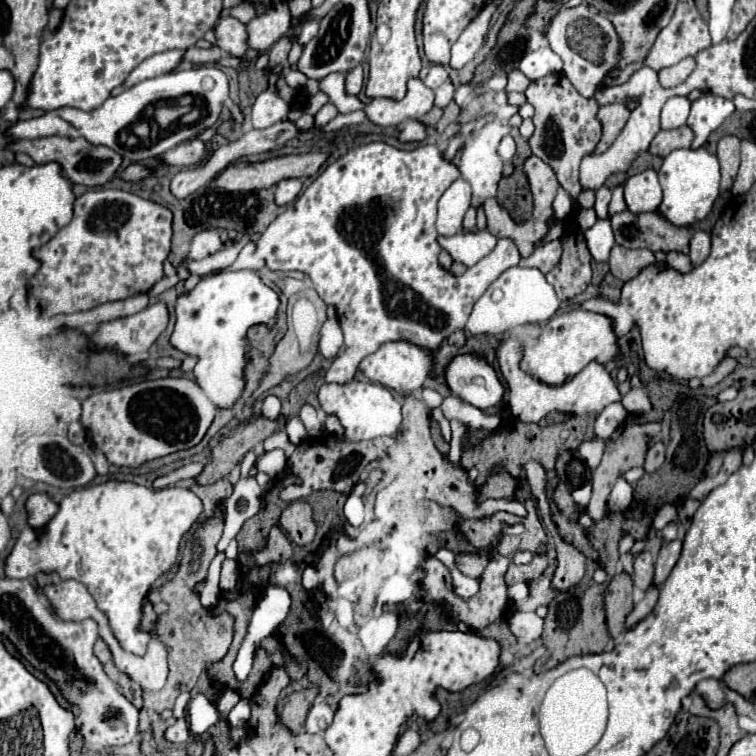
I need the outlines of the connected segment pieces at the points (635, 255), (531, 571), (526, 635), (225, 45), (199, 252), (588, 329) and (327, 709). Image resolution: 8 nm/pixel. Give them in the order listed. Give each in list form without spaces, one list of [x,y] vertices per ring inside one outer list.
[[[611,250],[609,270],[619,280],[635,278],[643,268],[655,262],[655,254],[651,250]]]
[[[535,552],[533,554],[533,560],[529,564],[511,564],[511,580],[507,578],[509,584],[515,584],[515,582],[531,582],[535,580],[537,576],[541,576],[541,572],[545,570],[547,562],[545,562],[545,554],[541,552]]]
[[[515,612],[507,618],[507,622],[521,642],[533,642],[543,634],[543,620],[535,612]]]
[[[221,18],[215,26],[215,34],[217,46],[221,50],[225,50],[229,56],[245,58],[245,52],[249,50],[249,40],[243,22],[239,22],[237,18]]]
[[[203,230],[193,238],[189,256],[195,260],[201,260],[201,258],[207,258],[207,256],[219,252],[221,248],[223,248],[223,244],[219,238],[219,230]]]
[[[581,308],[553,316],[543,328],[533,348],[527,348],[527,374],[537,376],[545,384],[557,386],[563,384],[567,378],[575,376],[577,372],[581,372],[593,360],[607,364],[619,352],[617,336],[611,326],[613,324],[607,316],[585,312]]]
[[[315,702],[313,708],[309,710],[305,730],[311,734],[323,734],[327,726],[331,726],[333,716],[335,716],[335,710],[327,702]]]

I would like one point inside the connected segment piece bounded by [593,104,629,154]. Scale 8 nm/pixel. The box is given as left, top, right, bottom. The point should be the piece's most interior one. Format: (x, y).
(613, 117)

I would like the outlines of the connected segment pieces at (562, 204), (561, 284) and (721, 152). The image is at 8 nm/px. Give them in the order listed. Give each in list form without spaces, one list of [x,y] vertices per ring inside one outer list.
[[[559,188],[559,190],[557,190],[557,198],[555,198],[555,202],[553,202],[553,212],[555,212],[555,216],[553,216],[551,224],[555,224],[555,220],[561,220],[561,218],[569,216],[571,210],[573,210],[573,200],[571,200],[571,196],[569,196],[563,188]]]
[[[581,230],[563,236],[561,262],[547,274],[559,300],[571,300],[591,284],[591,254]]]
[[[723,136],[717,144],[717,158],[721,164],[721,190],[729,190],[739,170],[739,144],[737,136]]]

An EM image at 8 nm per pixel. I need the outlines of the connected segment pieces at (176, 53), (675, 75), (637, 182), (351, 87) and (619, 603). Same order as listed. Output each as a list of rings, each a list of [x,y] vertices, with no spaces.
[[[167,50],[167,52],[161,52],[161,54],[153,54],[151,58],[143,60],[143,62],[127,76],[127,80],[123,82],[123,86],[125,86],[125,88],[131,88],[133,84],[137,84],[137,82],[141,82],[141,80],[155,78],[155,76],[161,76],[161,74],[171,72],[173,68],[177,68],[177,66],[183,62],[183,54],[185,54],[185,50]]]
[[[687,57],[676,65],[659,71],[659,84],[663,88],[673,88],[681,84],[695,69],[696,61],[693,57]]]
[[[645,170],[641,174],[631,176],[625,182],[625,202],[627,208],[633,214],[641,214],[641,212],[655,212],[663,200],[661,196],[661,186],[657,180],[657,172],[655,170]]]
[[[357,66],[357,68],[353,68],[353,74],[347,74],[347,78],[345,78],[345,92],[357,96],[361,92],[361,88],[363,88],[363,68]]]
[[[625,572],[617,574],[605,592],[605,612],[607,612],[607,630],[611,638],[617,638],[625,630],[625,618],[633,610],[631,600],[633,580]]]

